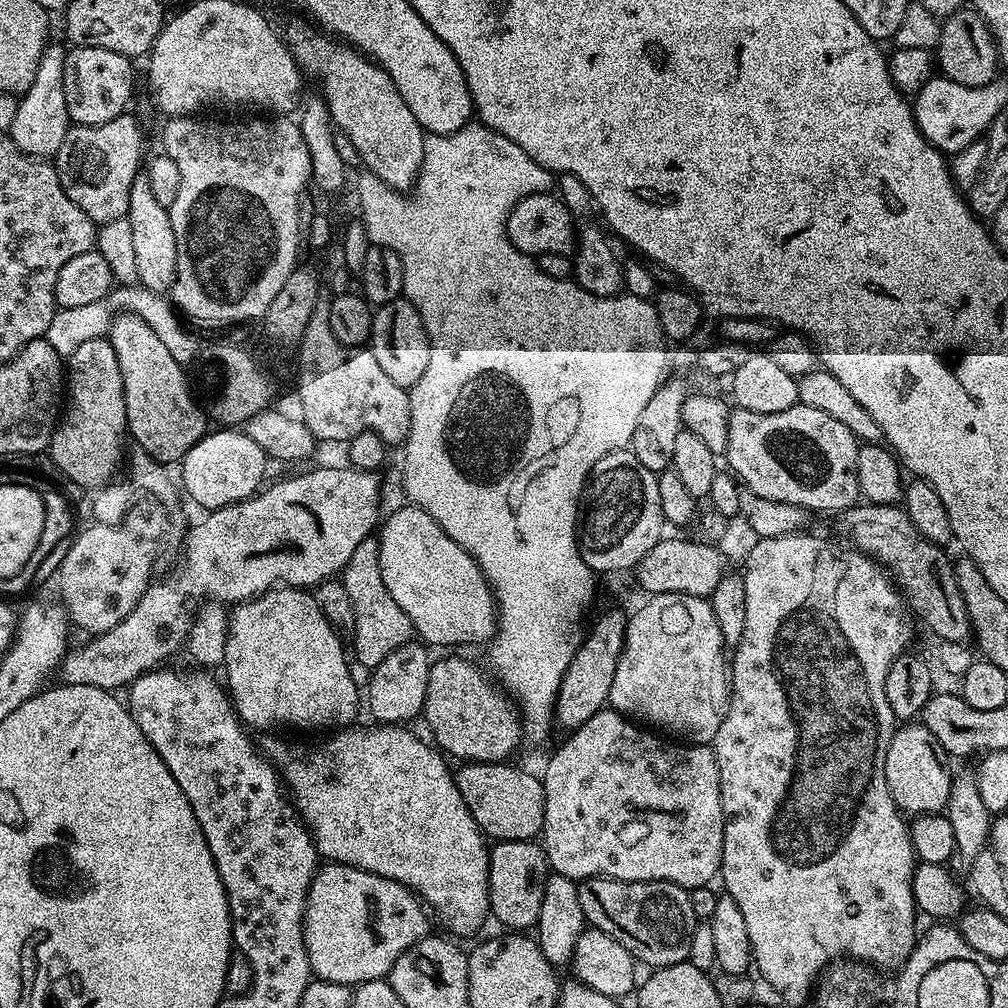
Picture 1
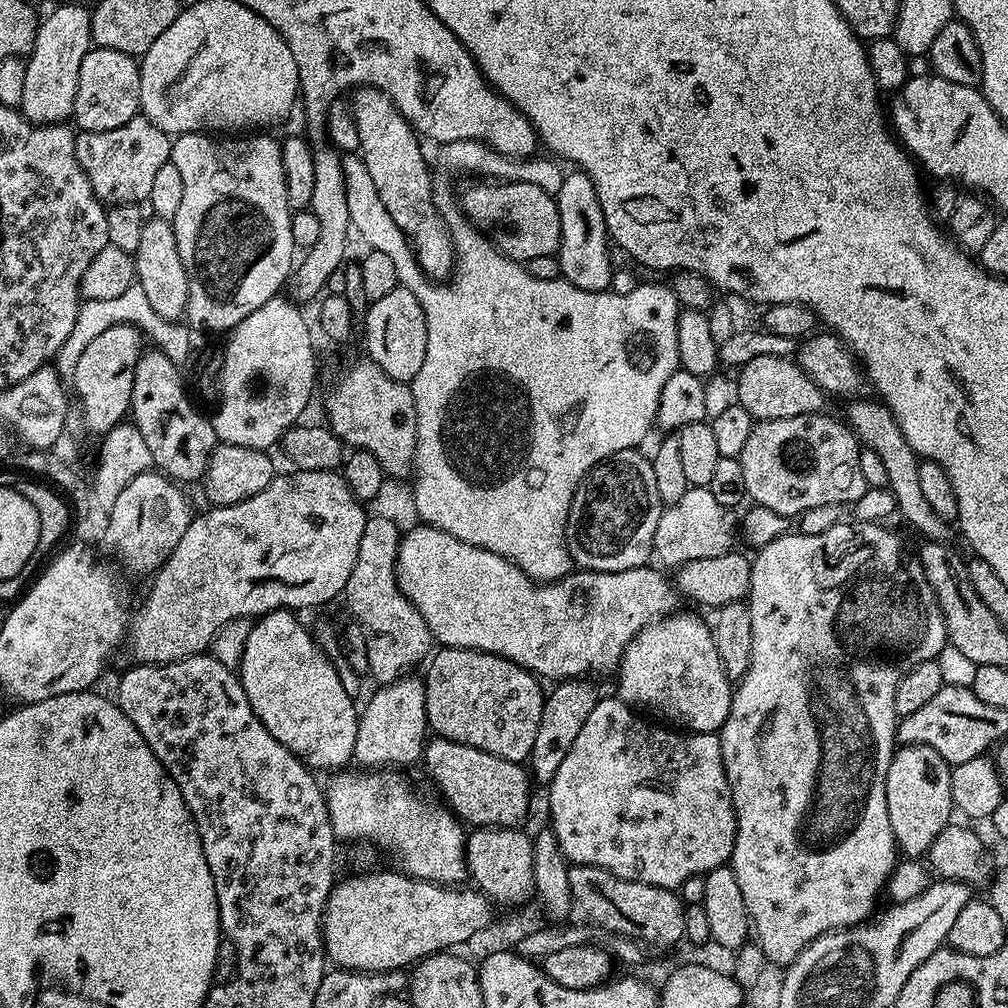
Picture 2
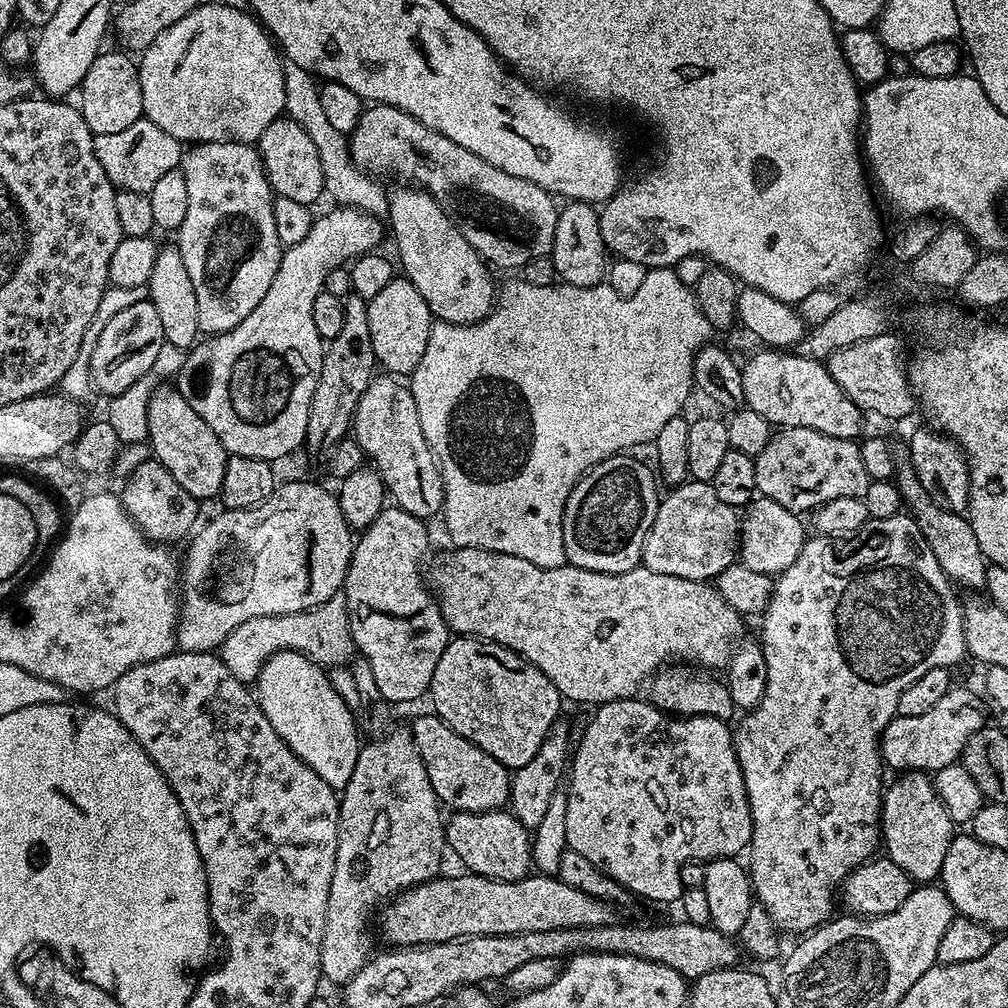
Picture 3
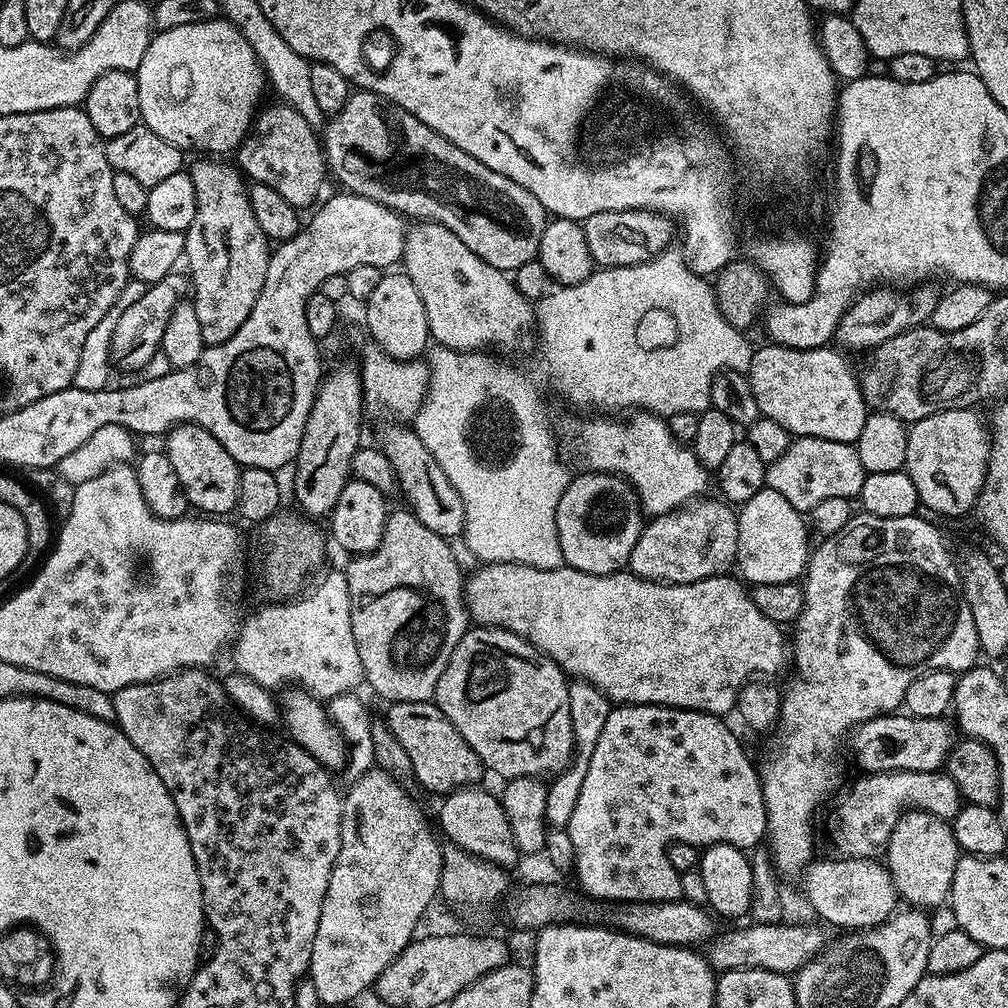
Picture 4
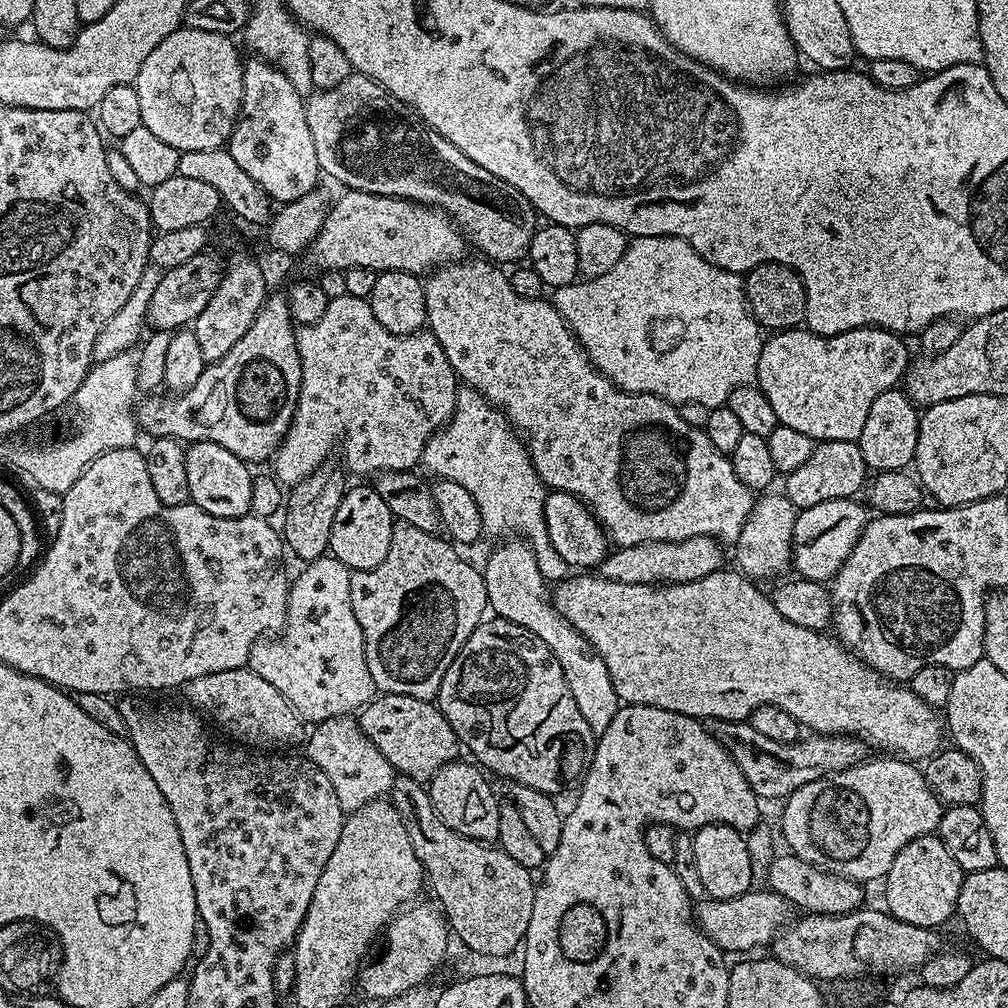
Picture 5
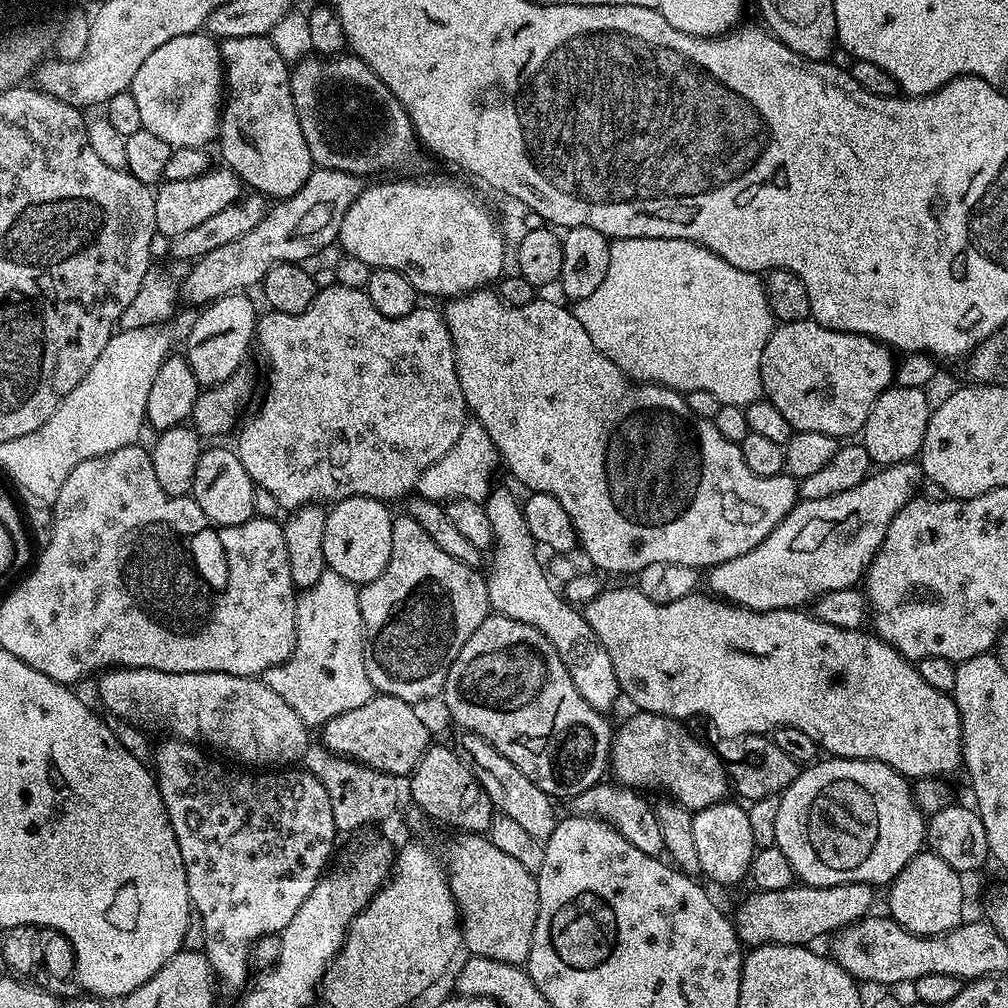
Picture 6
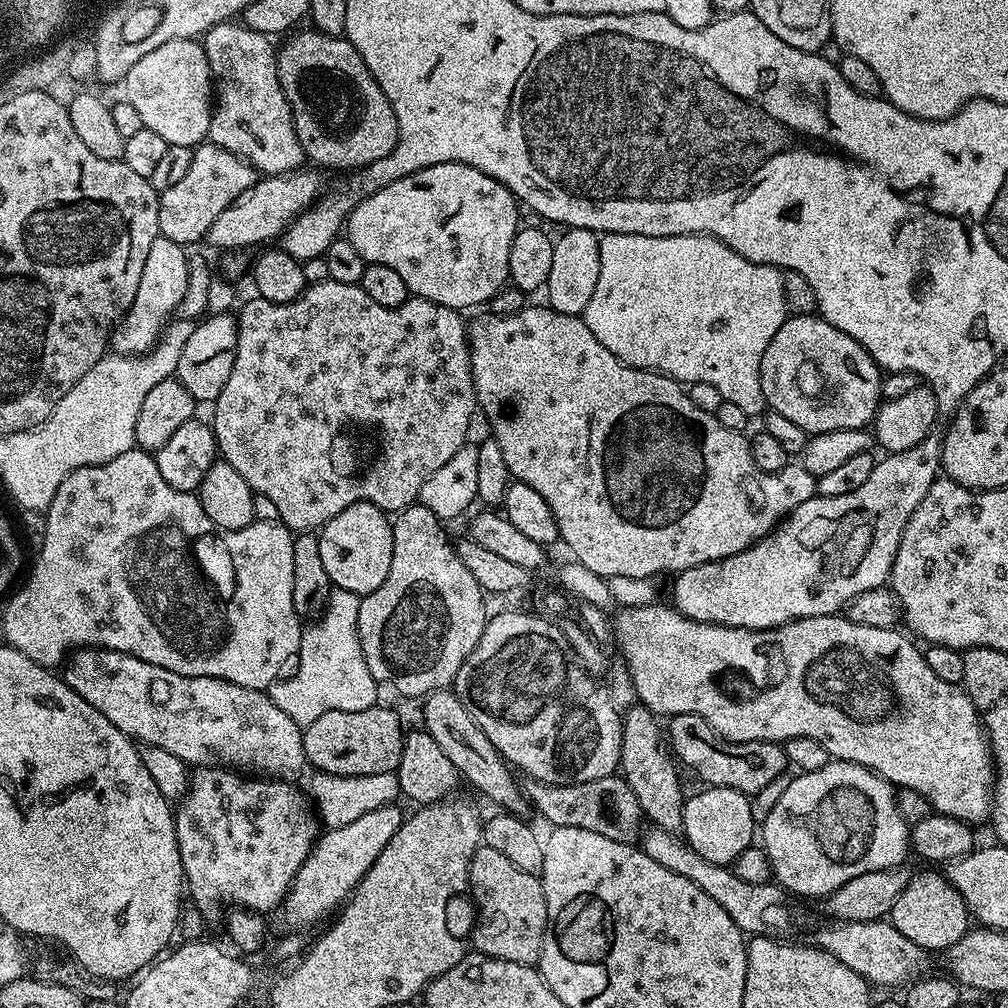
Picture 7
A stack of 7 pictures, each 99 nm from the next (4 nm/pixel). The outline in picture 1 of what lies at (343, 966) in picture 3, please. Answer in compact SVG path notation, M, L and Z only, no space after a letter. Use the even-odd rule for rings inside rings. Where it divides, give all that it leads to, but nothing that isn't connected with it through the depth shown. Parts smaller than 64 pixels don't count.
M409 642L407 644L399 644L394 651L386 654L386 658L382 658L382 662L377 668L371 669L366 685L366 712L373 717L373 721L381 724L400 724L408 722L404 720L412 720L421 715L424 710L424 699L426 698L426 682L428 681L428 665L430 663L429 649L420 642Z

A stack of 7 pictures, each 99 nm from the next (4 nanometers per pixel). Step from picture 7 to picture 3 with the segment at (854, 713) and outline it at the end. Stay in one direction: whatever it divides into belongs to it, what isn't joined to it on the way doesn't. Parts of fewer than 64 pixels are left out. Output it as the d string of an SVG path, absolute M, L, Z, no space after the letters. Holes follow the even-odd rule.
M453 547L432 568L432 580L430 576L430 588L434 593L434 599L440 605L440 612L444 615L444 621L448 623L453 633L461 636L477 636L480 640L493 640L503 648L514 650L522 658L529 660L560 692L565 701L573 700L576 704L592 704L599 706L615 700L630 700L637 695L640 683L647 681L656 675L661 668L671 665L673 662L691 662L704 670L727 669L728 660L732 657L737 644L745 635L744 624L740 613L734 610L722 598L720 591L711 583L703 580L691 580L690 578L678 578L669 574L658 574L646 567L632 568L629 572L610 574L609 572L595 572L585 568L575 568L573 564L564 563L560 568L539 568L534 562L526 562L526 558L514 558L514 554L497 554L481 548Z

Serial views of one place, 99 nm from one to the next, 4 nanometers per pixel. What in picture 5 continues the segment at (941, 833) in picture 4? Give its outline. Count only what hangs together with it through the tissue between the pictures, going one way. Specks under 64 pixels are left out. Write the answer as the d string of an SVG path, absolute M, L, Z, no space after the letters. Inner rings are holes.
M939 835L919 836L898 850L894 866L890 866L888 875L884 877L883 907L894 918L910 926L939 929L940 924L957 915L956 903L965 875L958 862L950 858L950 850L946 850Z

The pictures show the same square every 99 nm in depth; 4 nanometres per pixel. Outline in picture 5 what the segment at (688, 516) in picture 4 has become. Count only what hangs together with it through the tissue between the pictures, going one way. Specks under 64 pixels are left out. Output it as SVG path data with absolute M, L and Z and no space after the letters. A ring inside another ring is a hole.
M695 536L677 543L650 543L615 549L598 566L598 574L624 585L685 584L719 571L722 567L723 545L711 536Z

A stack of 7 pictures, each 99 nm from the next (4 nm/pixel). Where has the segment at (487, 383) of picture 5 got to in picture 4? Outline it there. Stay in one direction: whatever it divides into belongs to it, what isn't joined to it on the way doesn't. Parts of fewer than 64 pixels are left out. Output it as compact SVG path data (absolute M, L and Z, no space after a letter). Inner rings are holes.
M421 219L404 233L403 271L407 272L410 282L418 290L418 298L422 298L422 306L426 306L426 322L431 339L441 348L452 348L456 352L482 352L499 350L501 353L516 348L534 328L534 304L522 294L518 294L516 285L512 283L509 273L490 266L490 262L482 262L454 230L446 230L446 226L435 224L433 220ZM636 410L631 413L632 420L611 420L611 415L608 414L592 414L589 420L568 420L564 424L564 436L562 432L562 448L565 453L569 452L570 455L573 456L574 459L577 460L581 465L579 466L581 469L590 471L590 472L610 472L613 476L623 476L625 480L628 481L629 484L632 485L636 490L636 497L640 500L641 509L649 517L656 517L660 515L665 515L668 512L673 512L677 508L683 507L685 504L695 501L697 498L703 497L705 495L704 492L708 488L708 480L710 484L710 472L709 469L704 468L702 466L702 462L692 453L691 447L685 441L682 441L673 434L672 431L668 428L667 419L661 418L656 415L654 412L645 412L643 410Z

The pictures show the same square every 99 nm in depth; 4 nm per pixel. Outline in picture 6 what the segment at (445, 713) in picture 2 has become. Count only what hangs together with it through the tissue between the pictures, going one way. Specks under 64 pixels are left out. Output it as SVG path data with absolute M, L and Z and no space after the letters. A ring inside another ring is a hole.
M489 614L482 626L470 634L458 658L454 658L446 674L443 700L457 729L473 732L490 742L498 754L510 758L547 796L571 798L582 794L582 790L601 783L609 771L614 735L613 725L608 725L609 717L594 710L594 706L578 694L578 686L574 686L562 658L558 658L558 650L526 622Z

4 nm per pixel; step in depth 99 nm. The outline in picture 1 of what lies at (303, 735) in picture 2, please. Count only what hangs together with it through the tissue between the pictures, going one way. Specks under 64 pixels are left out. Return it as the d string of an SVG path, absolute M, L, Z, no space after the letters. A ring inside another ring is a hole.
M287 586L277 587L275 590L269 590L263 596L258 596L250 600L237 603L231 609L227 617L228 628L225 638L225 658L222 665L222 672L228 675L226 679L226 688L230 693L232 706L236 710L237 716L249 729L268 728L264 730L276 730L272 728L284 728L289 724L292 728L324 728L327 724L340 724L336 726L348 726L353 723L356 711L362 708L362 692L354 682L352 669L349 661L344 661L344 648L340 645L340 636L332 629L330 621L324 617L322 609L316 605L316 600L312 597L311 591L302 588L289 588Z

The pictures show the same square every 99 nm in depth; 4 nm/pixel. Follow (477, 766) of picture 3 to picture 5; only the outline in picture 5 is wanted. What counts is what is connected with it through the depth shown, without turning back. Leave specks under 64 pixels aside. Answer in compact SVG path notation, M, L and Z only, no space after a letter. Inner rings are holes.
M380 694L359 709L358 721L366 738L372 740L399 775L421 782L431 780L442 766L457 759L459 752L456 751L462 748L450 722L446 722L432 700L419 700L402 694Z

